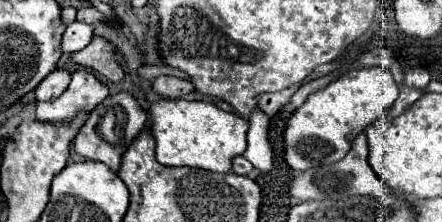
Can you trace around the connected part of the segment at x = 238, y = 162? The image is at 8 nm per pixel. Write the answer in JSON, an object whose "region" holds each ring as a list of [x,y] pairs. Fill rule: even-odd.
{"region":[[[238,155],[232,159],[232,171],[236,175],[248,175],[252,171],[252,163],[248,159],[244,159],[242,155]]]}

